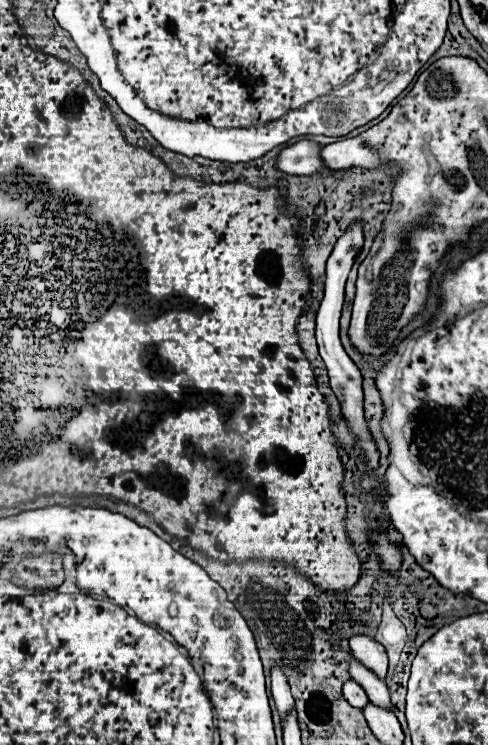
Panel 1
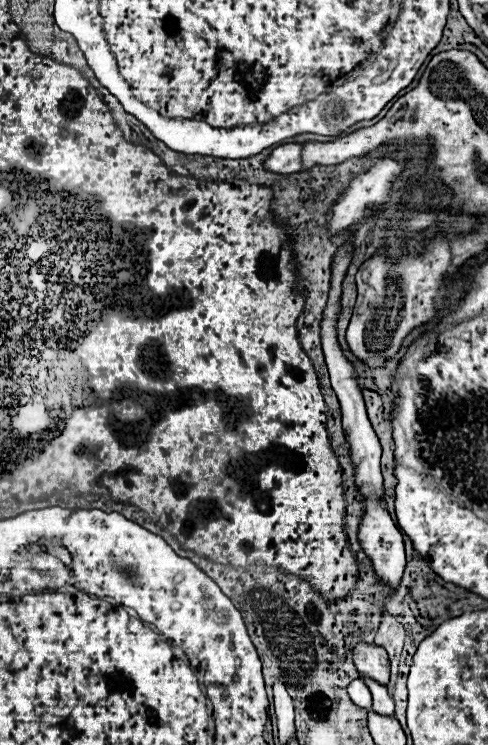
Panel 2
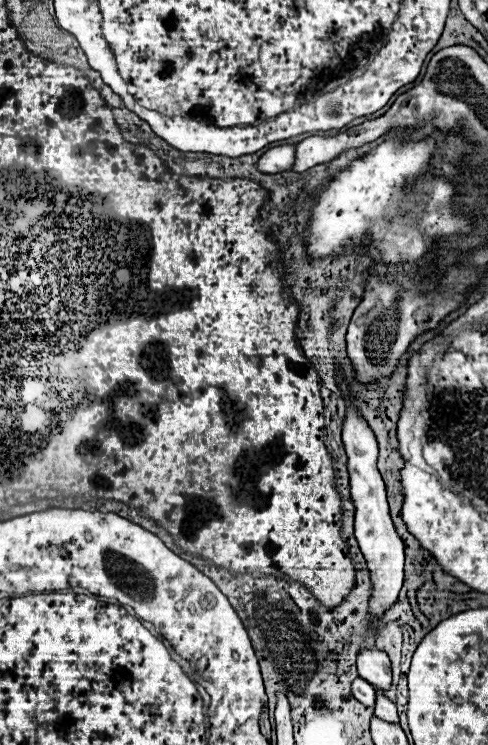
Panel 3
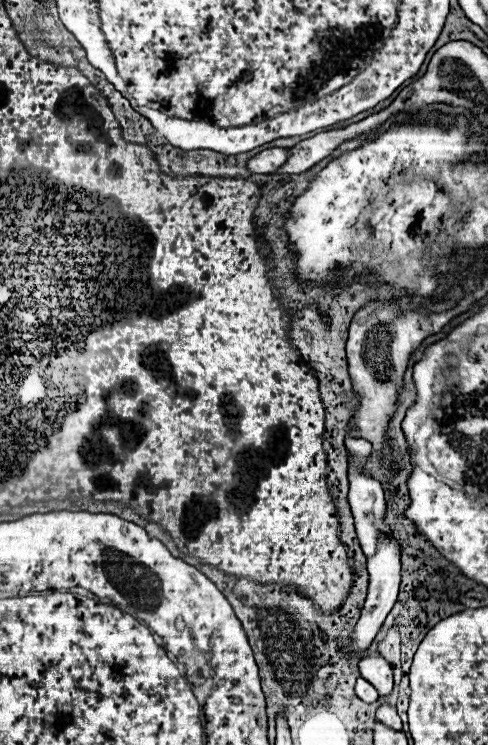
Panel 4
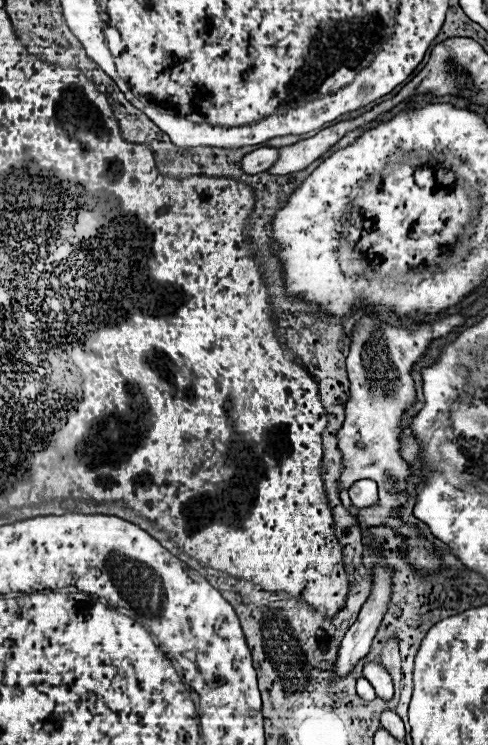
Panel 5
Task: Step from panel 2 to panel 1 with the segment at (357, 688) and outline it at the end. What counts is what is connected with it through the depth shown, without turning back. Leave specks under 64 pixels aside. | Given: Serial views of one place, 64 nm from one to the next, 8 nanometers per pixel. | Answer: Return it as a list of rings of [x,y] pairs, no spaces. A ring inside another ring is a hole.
[[[354,680],[346,682],[344,688],[342,688],[342,692],[344,692],[344,698],[346,698],[354,708],[364,708],[364,706],[370,702],[368,696],[366,696],[366,692],[364,692],[364,688],[362,688],[358,682],[354,682]]]

